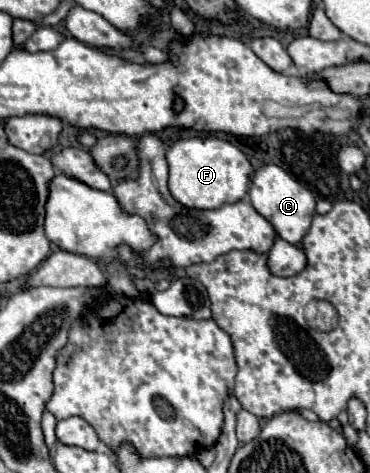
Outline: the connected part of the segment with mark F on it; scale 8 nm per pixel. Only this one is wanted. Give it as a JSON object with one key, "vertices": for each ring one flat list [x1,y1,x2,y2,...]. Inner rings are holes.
{"vertices":[[194,136,178,140,166,154,170,166,170,194,186,208,214,210,242,200,248,192,252,164,228,140,216,136]]}

